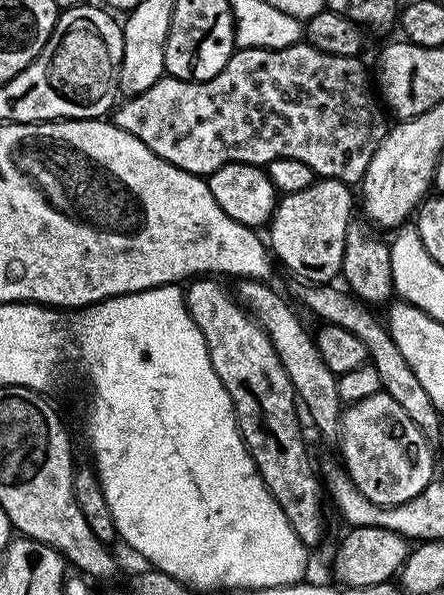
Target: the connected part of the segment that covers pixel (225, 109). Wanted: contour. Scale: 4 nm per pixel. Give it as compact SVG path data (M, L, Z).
M298 42L285 49L237 48L227 64L223 66L222 72L216 74L215 78L211 78L210 81L180 80L179 77L165 74L161 80L155 82L153 86L148 87L142 93L122 99L112 109L111 122L119 130L127 130L127 134L139 138L139 142L143 142L143 146L150 148L159 158L171 162L176 168L194 172L202 178L212 176L215 170L228 164L267 166L279 158L295 158L299 162L307 162L307 166L311 166L311 170L318 177L342 180L344 184L353 186L364 180L367 166L371 166L371 158L375 158L375 150L379 150L387 131L386 113L383 111L378 93L371 83L370 69L369 72L365 69L363 61L364 59L355 56L336 56L335 54L327 54L323 50L315 50L315 46L311 46L308 42Z

